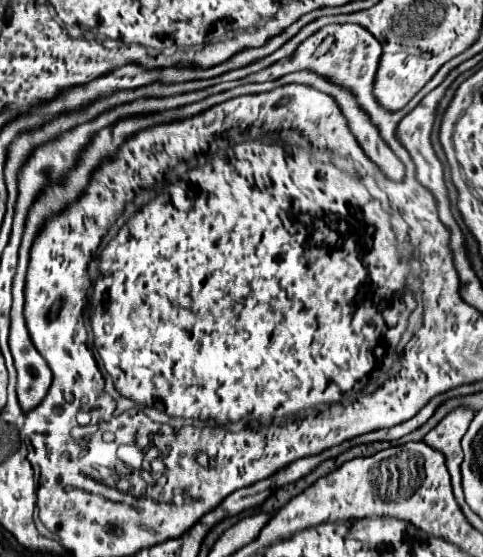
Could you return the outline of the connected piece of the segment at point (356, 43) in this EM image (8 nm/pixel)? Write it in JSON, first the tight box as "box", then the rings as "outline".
{"box":[216,25,382,99],"outline":[[[326,25],[322,27],[318,33],[314,33],[312,37],[308,37],[292,57],[278,61],[270,67],[266,67],[260,73],[254,73],[250,77],[238,79],[238,81],[230,81],[230,83],[220,83],[216,85],[216,93],[232,89],[236,85],[246,85],[246,83],[262,83],[268,81],[268,77],[274,73],[274,79],[286,75],[286,73],[294,73],[294,71],[312,71],[324,79],[328,79],[334,85],[340,85],[344,89],[348,89],[356,99],[360,99],[360,89],[364,89],[364,85],[370,85],[378,67],[378,59],[382,55],[382,45],[360,25]]]}

